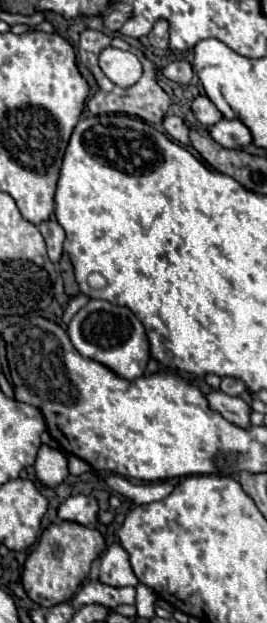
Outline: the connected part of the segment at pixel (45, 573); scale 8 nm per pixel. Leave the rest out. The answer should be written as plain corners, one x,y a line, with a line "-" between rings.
72,521
52,523
48,529
44,529
36,549
28,555
24,563
24,573
22,573
24,591
40,607
54,607
58,603
70,601
72,595
82,585
82,581
88,577
90,563
104,549
106,549
106,543
98,529
84,527

